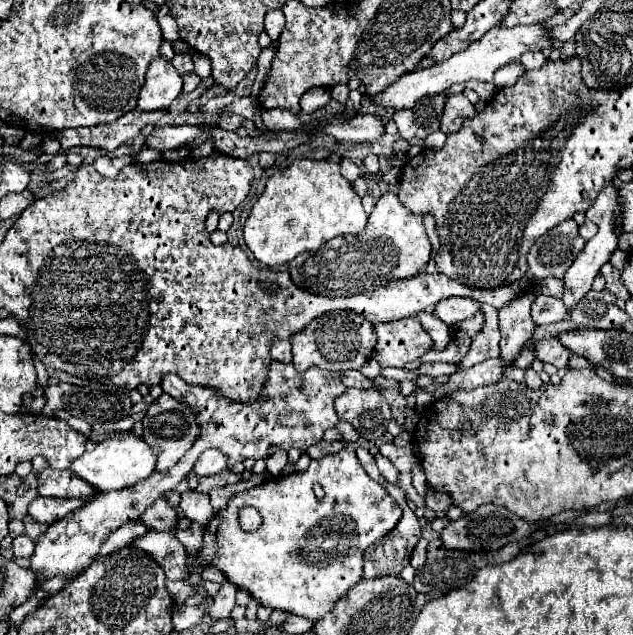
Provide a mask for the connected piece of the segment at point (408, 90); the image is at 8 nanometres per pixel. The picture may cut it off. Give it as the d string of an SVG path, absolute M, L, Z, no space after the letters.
M533 23L533 25L519 25L519 27L493 27L487 35L483 35L479 41L475 41L471 47L467 47L461 53L455 53L453 57L449 57L447 61L443 61L441 65L431 65L427 69L419 69L413 73L405 73L403 77L399 77L395 83L391 83L383 93L375 95L375 101L383 107L395 107L395 109L405 109L405 107L413 107L413 103L417 103L421 97L425 95L437 95L441 91L445 91L447 87L451 87L453 83L465 83L469 79L477 79L477 81L493 81L493 75L497 69L519 61L519 57L527 51L545 51L553 47L553 37L551 37L551 27L543 25L543 23Z

